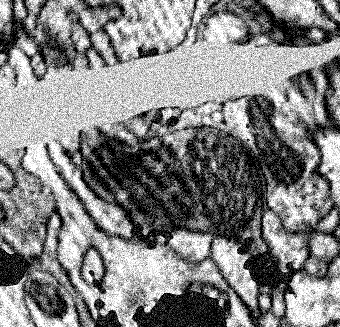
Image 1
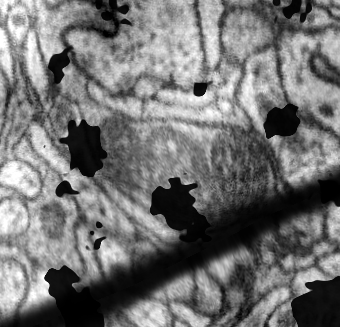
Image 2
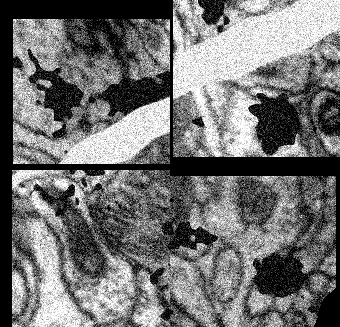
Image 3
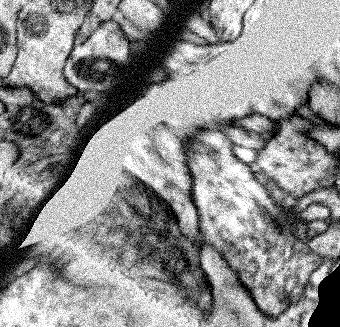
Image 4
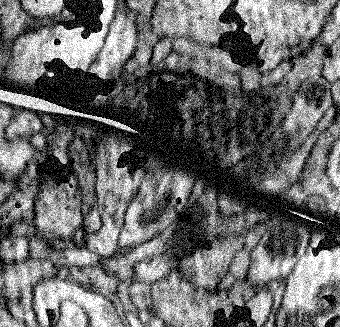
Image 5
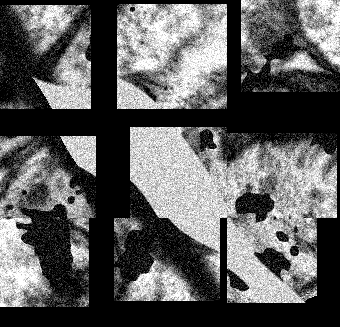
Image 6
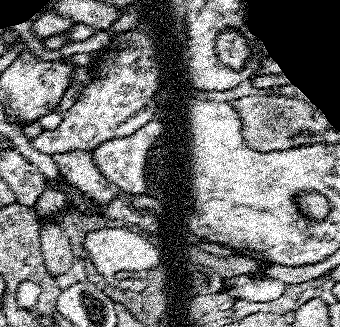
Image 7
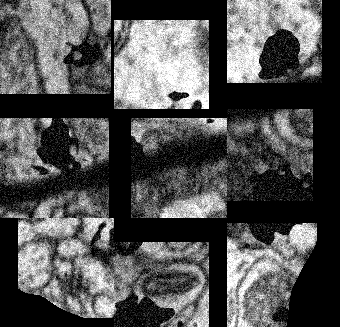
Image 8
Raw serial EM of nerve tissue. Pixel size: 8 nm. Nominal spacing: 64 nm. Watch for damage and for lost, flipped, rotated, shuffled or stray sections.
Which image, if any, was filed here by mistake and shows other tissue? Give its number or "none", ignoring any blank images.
6

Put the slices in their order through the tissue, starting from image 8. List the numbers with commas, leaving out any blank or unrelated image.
8, 4, 7, 5, 2, 3, 1

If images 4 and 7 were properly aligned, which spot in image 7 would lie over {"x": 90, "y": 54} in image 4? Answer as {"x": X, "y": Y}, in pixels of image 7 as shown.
{"x": 81, "y": 314}

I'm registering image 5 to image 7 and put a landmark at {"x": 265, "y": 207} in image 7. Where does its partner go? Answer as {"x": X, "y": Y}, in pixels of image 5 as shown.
{"x": 273, "y": 12}

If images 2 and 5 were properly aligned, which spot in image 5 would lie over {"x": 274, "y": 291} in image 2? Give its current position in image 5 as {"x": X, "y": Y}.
{"x": 81, "y": 287}

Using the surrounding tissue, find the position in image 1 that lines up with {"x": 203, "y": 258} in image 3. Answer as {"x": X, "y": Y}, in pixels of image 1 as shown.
{"x": 209, "y": 268}

